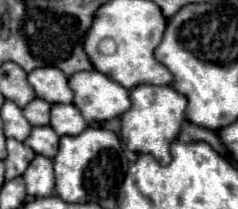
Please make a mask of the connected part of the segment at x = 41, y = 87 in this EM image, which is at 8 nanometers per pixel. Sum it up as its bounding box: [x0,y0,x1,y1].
[27,67,73,103]

